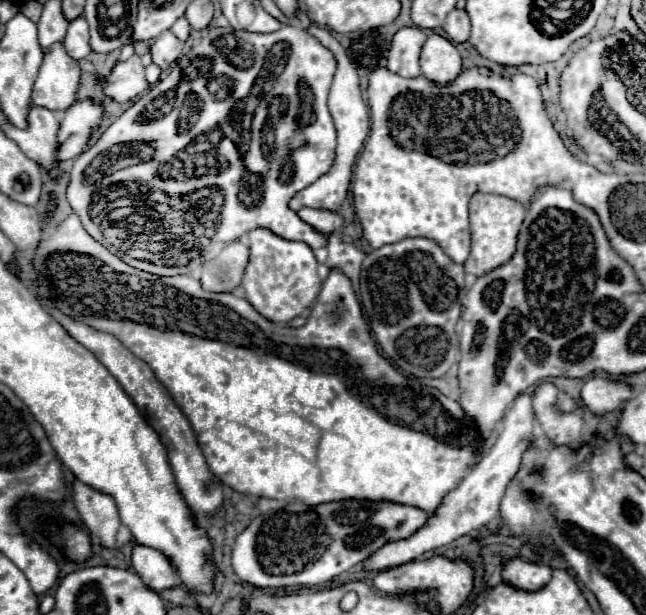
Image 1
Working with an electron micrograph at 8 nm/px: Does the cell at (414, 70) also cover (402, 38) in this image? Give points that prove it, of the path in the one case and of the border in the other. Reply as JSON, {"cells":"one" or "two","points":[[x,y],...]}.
{"cells":"one","points":[[411,52]]}

